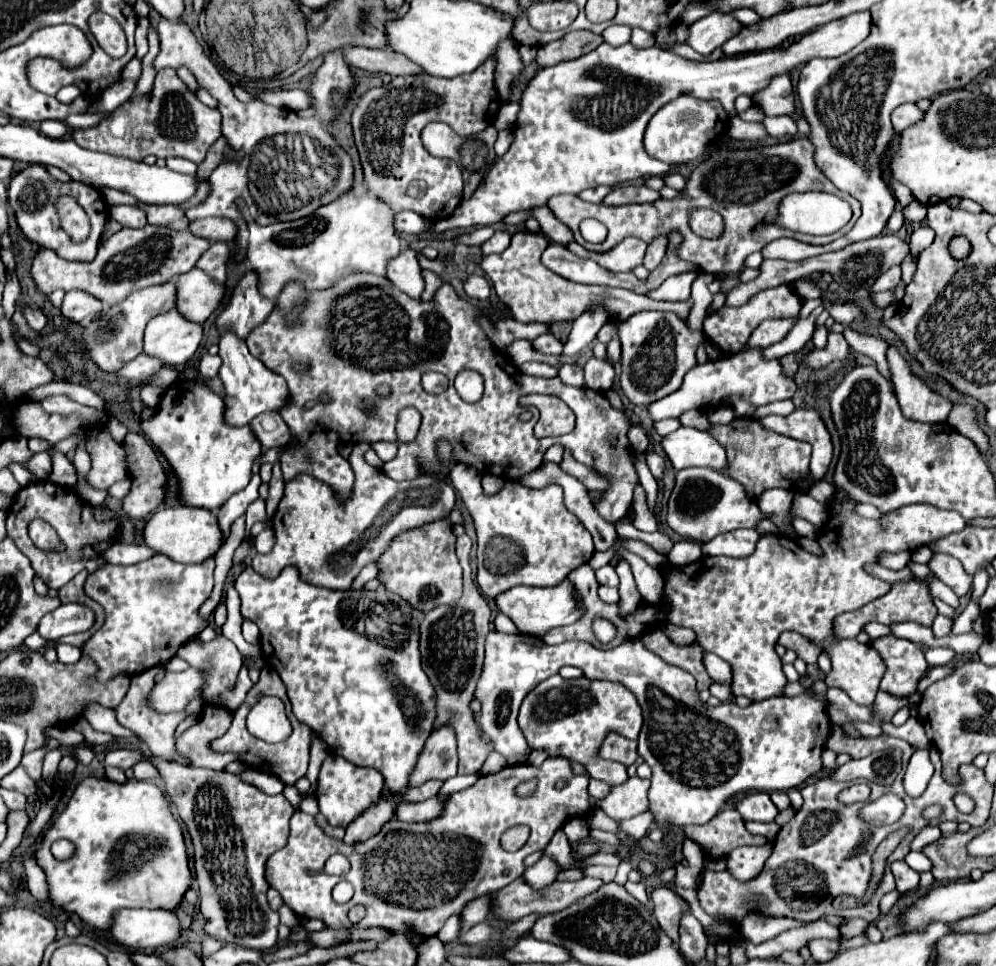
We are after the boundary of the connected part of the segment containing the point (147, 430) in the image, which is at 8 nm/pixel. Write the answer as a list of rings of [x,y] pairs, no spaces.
[[[177,380],[161,396],[155,414],[141,422],[145,438],[169,462],[177,478],[177,502],[219,510],[229,496],[243,490],[251,480],[253,458],[261,452],[259,440],[249,426],[229,428],[223,422],[223,400],[205,382]]]

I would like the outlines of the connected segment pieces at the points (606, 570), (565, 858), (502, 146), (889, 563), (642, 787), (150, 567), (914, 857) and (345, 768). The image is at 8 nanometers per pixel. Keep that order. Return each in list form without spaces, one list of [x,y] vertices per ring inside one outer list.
[[[611,564],[599,568],[595,574],[597,574],[599,584],[605,584],[605,586],[619,586],[619,578],[617,578],[615,568]]]
[[[559,828],[559,830],[553,834],[551,842],[549,842],[547,848],[545,848],[545,854],[553,856],[553,858],[557,860],[557,864],[561,866],[561,870],[571,868],[571,866],[577,862],[577,858],[575,858],[573,852],[571,852],[571,846],[569,846],[569,840],[567,840],[563,828]]]
[[[499,130],[499,138],[495,142],[495,152],[499,158],[509,150],[511,142],[513,142],[513,132],[511,130]]]
[[[902,551],[899,553],[884,552],[881,554],[878,563],[888,569],[897,571],[903,569],[907,565],[910,557],[911,553],[908,551]]]
[[[639,776],[629,778],[625,784],[611,786],[611,792],[601,800],[601,810],[613,820],[633,818],[648,810],[650,780]]]
[[[153,556],[149,560],[137,562],[133,566],[113,566],[105,564],[85,580],[85,594],[105,606],[105,622],[103,626],[83,644],[83,656],[89,656],[97,664],[97,672],[93,680],[107,682],[113,676],[135,676],[143,670],[149,670],[157,664],[165,664],[171,660],[177,650],[193,640],[209,622],[201,618],[199,608],[211,596],[213,590],[213,568],[215,558],[203,560],[201,564],[179,564],[169,560],[167,556]]]
[[[909,852],[909,856],[905,858],[905,862],[917,870],[917,872],[923,872],[925,870],[925,854],[923,852]]]
[[[331,754],[325,758],[321,766],[315,798],[319,802],[321,814],[325,814],[331,826],[339,826],[339,824],[347,826],[355,816],[359,816],[369,804],[373,804],[381,796],[383,784],[385,780],[381,772],[377,772],[375,768],[361,768],[361,766],[347,762],[341,756]]]

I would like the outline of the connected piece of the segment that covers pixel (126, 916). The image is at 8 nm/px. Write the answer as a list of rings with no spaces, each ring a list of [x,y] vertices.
[[[117,910],[109,934],[115,942],[129,948],[169,946],[179,936],[179,920],[169,910]]]

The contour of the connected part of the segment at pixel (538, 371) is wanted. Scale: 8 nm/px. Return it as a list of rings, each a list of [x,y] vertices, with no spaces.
[[[526,362],[520,366],[520,371],[535,377],[554,378],[557,376],[555,366],[549,366],[549,364],[541,362]]]

